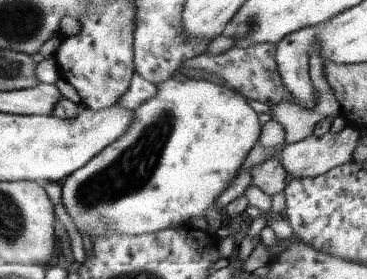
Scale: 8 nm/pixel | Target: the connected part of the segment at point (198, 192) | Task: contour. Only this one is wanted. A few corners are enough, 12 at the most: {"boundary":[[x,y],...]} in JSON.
{"boundary":[[166,79],[66,176],[82,237],[222,224],[258,114]]}

